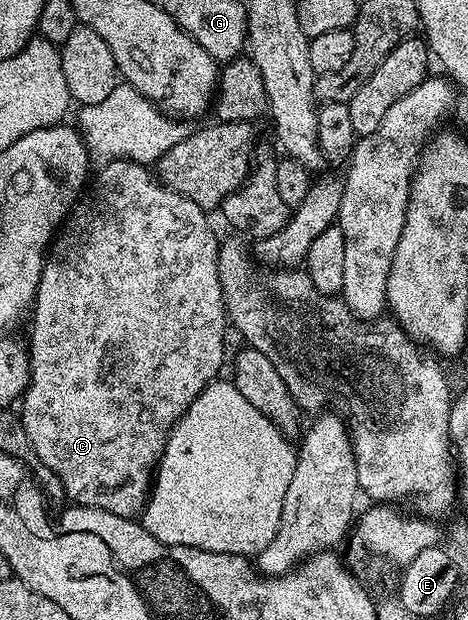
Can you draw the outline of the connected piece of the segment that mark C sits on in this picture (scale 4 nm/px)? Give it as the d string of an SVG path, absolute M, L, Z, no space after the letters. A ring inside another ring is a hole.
M124 158L118 162L106 162L98 170L101 171L98 174L96 171L91 185L82 193L77 205L70 210L68 218L62 222L61 228L57 231L45 260L45 267L41 273L39 288L37 289L37 301L31 307L33 331L30 332L29 338L27 337L27 345L29 347L29 386L25 389L25 393L20 399L19 413L23 428L27 428L27 436L31 440L31 446L35 448L39 460L43 460L43 464L47 464L47 468L51 468L51 472L55 472L55 476L61 481L61 490L63 494L69 497L69 500L72 500L78 506L98 506L115 516L136 519L144 511L145 504L149 500L157 464L161 461L161 454L165 450L165 445L169 439L169 433L173 431L173 426L181 419L183 412L187 412L187 408L193 403L195 396L199 396L199 392L203 392L203 388L220 375L217 373L220 372L221 365L224 362L226 365L227 362L227 354L225 358L225 326L227 330L227 315L225 312L223 292L221 291L219 272L217 271L219 238L213 235L213 230L209 227L210 215L202 210L199 204L195 204L187 196L175 192L170 186L158 180L155 177L154 171L148 165L140 162L129 162Z

